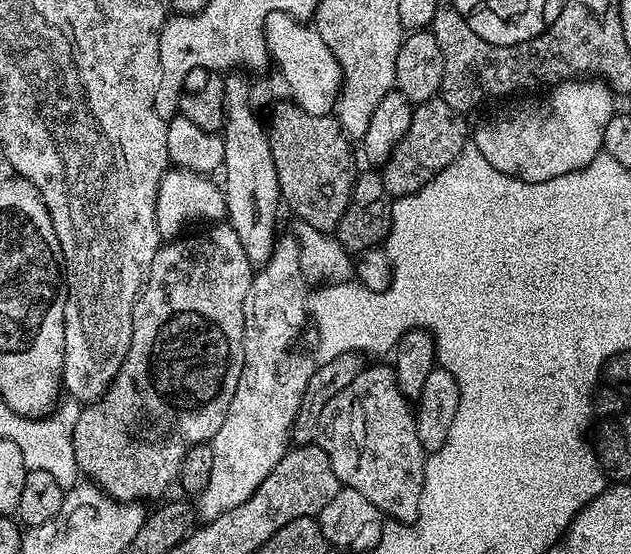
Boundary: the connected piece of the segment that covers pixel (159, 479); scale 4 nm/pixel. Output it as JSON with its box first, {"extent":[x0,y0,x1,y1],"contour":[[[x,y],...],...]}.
{"extent":[72,222,255,502],"contour":[[[218,222],[213,226],[203,227],[195,236],[183,234],[158,249],[156,258],[152,258],[150,273],[142,286],[142,293],[134,303],[132,314],[132,342],[128,346],[128,354],[101,400],[87,404],[79,411],[76,426],[72,430],[72,446],[76,454],[79,473],[87,481],[93,482],[108,493],[113,500],[119,502],[147,502],[162,496],[178,478],[178,471],[184,462],[184,454],[197,444],[210,444],[214,435],[224,426],[224,418],[228,418],[228,406],[232,406],[232,394],[236,394],[236,386],[240,382],[240,374],[244,366],[244,298],[248,294],[248,286],[252,282],[255,269],[250,263],[248,254],[244,254],[244,246],[240,246],[240,238],[236,238],[236,230],[232,230],[229,222]]]}

